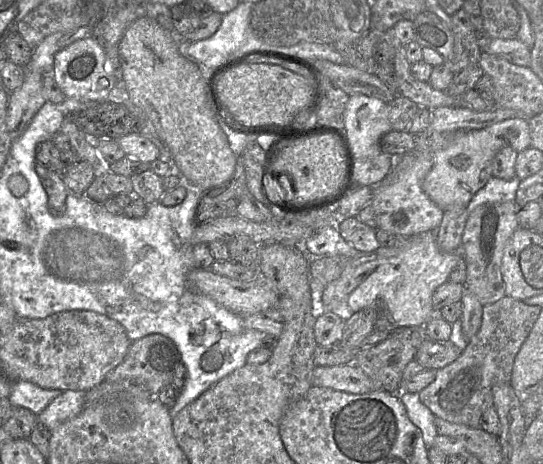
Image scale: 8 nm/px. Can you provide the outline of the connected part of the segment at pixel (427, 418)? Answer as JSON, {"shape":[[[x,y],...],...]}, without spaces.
{"shape":[[[401,392],[399,396],[410,421],[421,431],[426,447],[433,447],[434,439],[438,435],[436,416],[420,401],[417,393]]]}

